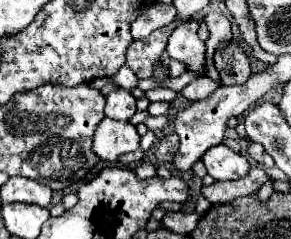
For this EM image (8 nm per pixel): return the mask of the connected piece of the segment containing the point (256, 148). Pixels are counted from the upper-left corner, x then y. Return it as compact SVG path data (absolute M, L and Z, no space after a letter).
M250 142L248 144L248 154L260 164L260 166L266 166L266 168L270 168L270 166L274 166L274 160L266 154L266 150L264 150L264 146L260 146L260 144L254 144L254 142Z

